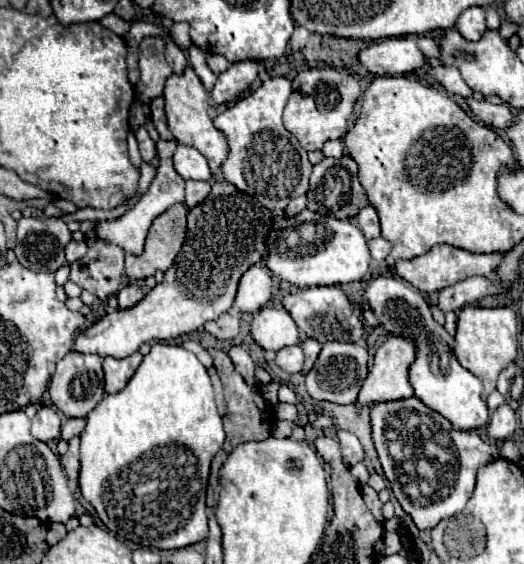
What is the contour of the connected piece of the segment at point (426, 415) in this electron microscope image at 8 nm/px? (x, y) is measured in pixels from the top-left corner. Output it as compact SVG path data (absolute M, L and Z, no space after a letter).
M415 396L373 404L371 424L385 478L419 530L435 528L439 520L461 512L473 494L477 470L499 456L497 446L485 444L475 430L453 430L449 420Z

